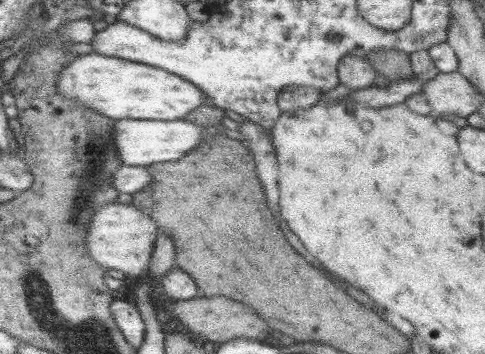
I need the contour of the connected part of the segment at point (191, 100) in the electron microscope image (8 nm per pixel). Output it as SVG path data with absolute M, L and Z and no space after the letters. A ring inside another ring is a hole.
M94 52L77 57L77 60L67 65L60 74L59 94L115 120L182 119L193 109L203 105L205 96L209 96L191 81L169 73L166 69Z

